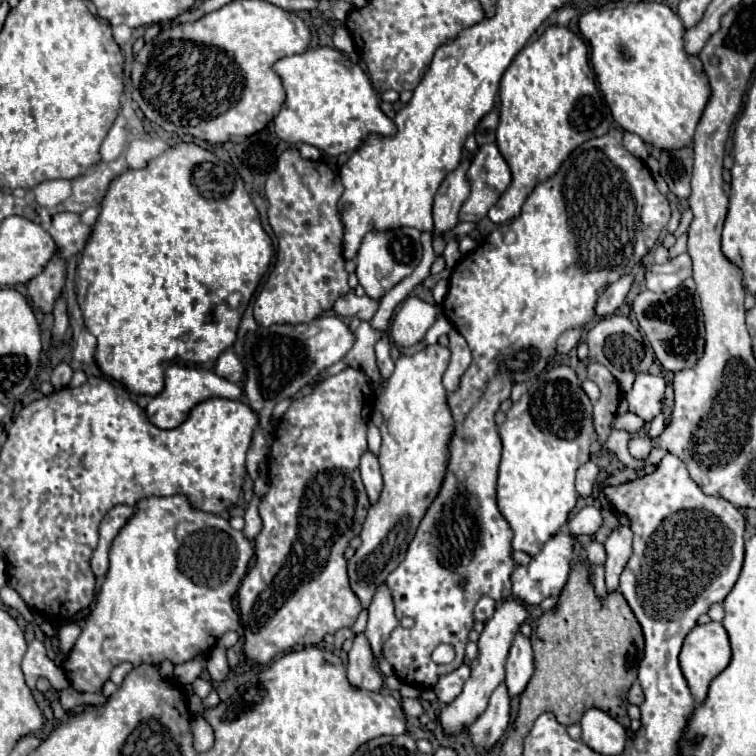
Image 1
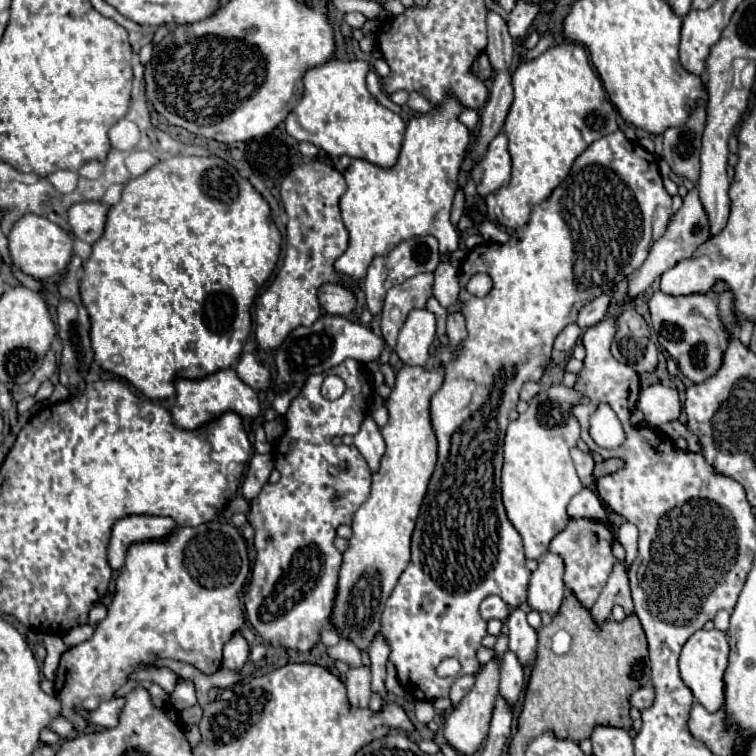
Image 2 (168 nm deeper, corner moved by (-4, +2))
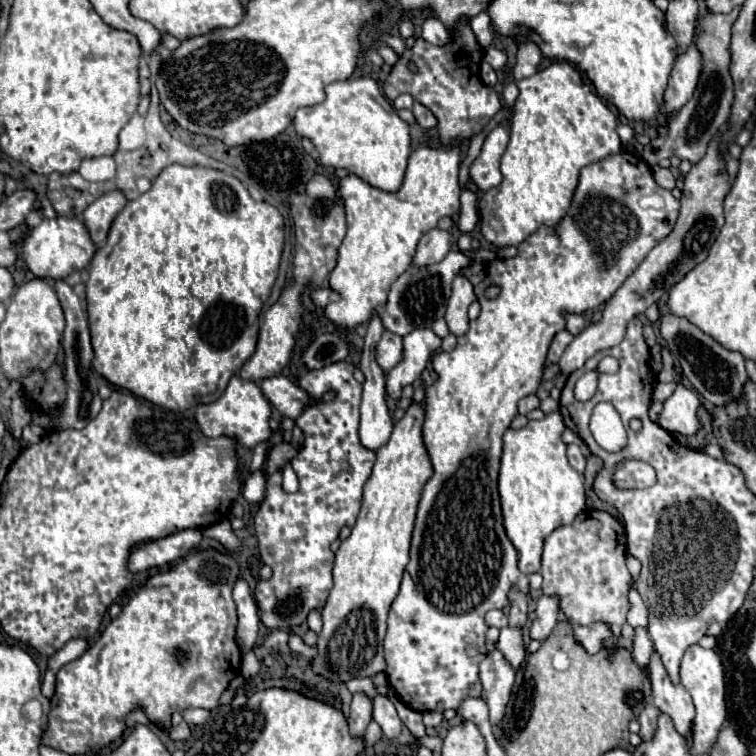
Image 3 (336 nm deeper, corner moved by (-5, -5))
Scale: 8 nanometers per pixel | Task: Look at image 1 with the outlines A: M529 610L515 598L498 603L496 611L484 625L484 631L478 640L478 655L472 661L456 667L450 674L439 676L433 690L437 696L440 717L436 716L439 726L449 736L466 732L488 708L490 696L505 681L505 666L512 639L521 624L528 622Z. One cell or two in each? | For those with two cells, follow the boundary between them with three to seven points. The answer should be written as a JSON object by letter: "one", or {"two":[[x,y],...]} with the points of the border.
{"A":{"two":[[468,662],[470,671],[460,692],[453,700],[442,705]]}}

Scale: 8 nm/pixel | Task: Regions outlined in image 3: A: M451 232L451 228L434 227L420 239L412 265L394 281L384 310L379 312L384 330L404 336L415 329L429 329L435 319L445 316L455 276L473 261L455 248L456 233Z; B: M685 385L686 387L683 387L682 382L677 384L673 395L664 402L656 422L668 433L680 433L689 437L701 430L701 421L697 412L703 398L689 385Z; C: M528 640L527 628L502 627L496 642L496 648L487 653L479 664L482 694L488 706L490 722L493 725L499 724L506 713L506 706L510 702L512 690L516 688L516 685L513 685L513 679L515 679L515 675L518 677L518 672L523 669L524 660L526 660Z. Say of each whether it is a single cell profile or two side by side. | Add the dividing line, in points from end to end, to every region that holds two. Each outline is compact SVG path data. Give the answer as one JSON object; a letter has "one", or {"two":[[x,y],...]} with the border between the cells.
{"A":{"two":[[455,248],[437,262],[422,266],[412,264]]},"B":"one","C":{"two":[[495,648],[508,660],[517,672]]}}

